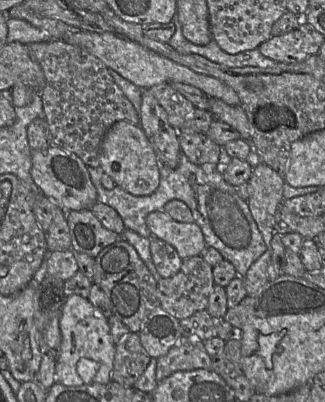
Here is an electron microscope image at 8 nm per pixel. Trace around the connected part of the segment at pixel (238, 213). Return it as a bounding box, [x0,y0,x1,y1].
[87,152,267,278]

